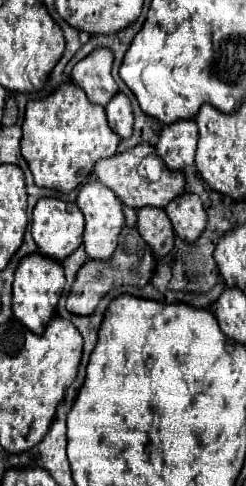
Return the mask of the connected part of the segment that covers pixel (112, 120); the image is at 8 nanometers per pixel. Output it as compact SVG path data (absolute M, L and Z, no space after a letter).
M116 93L110 103L106 105L106 115L108 115L108 123L110 127L122 137L130 137L132 135L132 125L134 125L134 115L132 115L132 107L130 107L130 99L124 93Z

